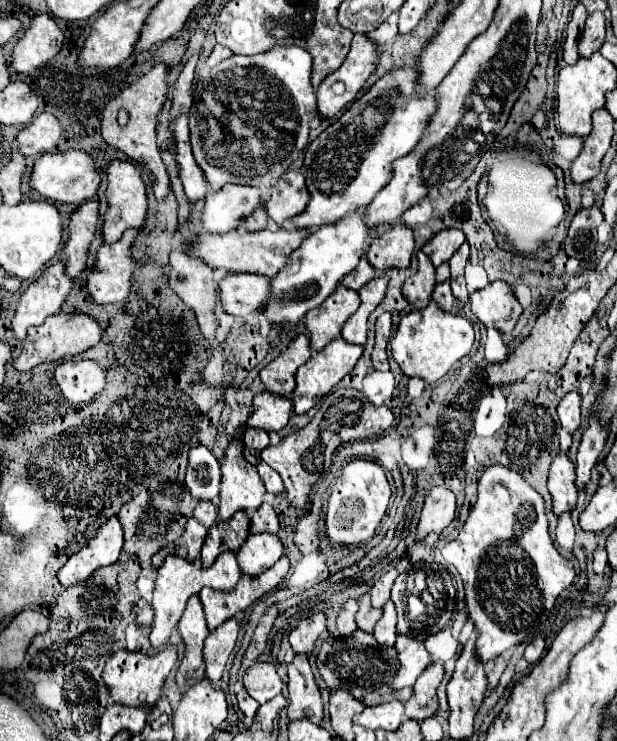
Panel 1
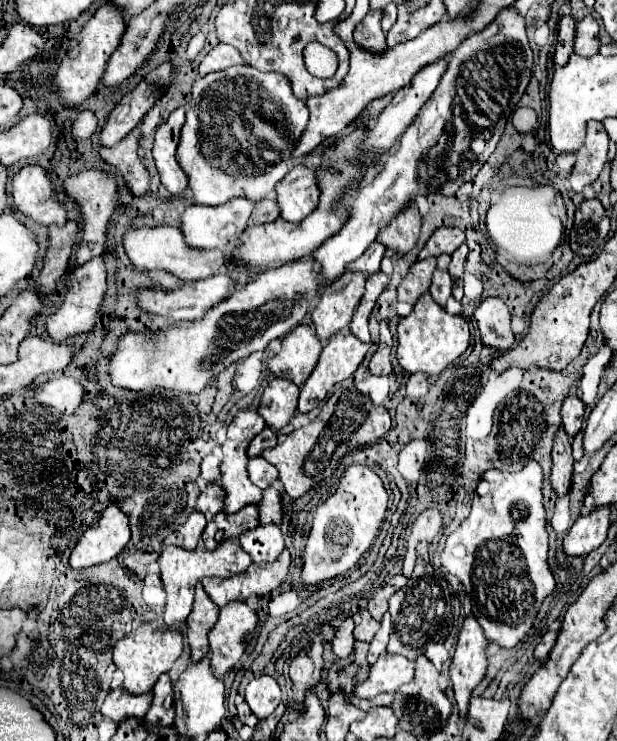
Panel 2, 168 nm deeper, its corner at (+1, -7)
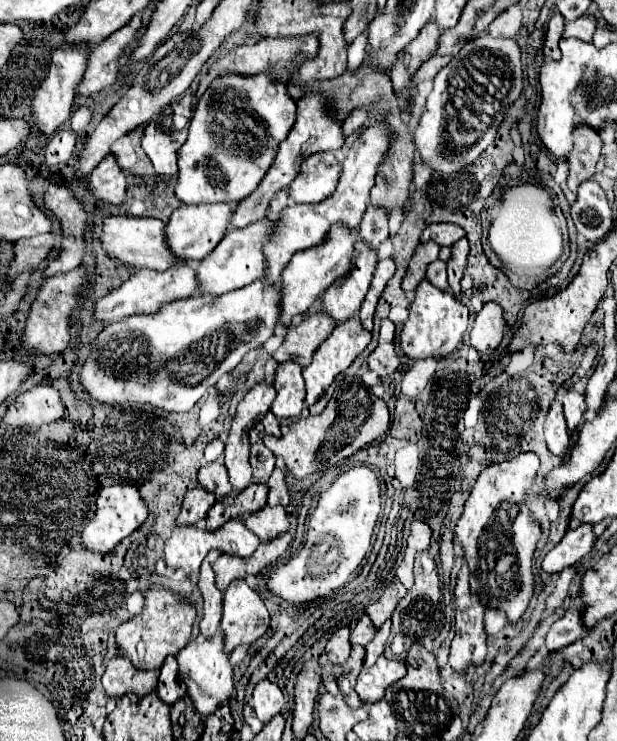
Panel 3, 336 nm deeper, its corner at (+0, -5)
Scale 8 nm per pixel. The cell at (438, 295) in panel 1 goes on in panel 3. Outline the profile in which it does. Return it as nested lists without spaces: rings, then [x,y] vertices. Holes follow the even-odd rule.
[[[441,260],[431,262],[431,266],[427,268],[427,280],[429,280],[435,288],[439,288],[439,290],[449,290],[447,272],[445,272],[445,262],[441,262]]]

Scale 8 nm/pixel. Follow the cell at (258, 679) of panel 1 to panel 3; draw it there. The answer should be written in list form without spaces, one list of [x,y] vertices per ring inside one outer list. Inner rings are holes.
[[[265,678],[265,680],[261,680],[261,682],[255,684],[253,696],[251,696],[251,702],[249,704],[255,710],[257,718],[263,724],[267,724],[269,718],[273,718],[277,712],[283,710],[285,696],[283,696],[281,688],[275,682],[271,682],[271,680]]]

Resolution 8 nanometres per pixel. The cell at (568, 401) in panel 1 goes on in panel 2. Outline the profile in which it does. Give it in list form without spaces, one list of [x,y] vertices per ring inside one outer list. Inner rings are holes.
[[[570,394],[562,404],[562,422],[570,438],[576,436],[584,424],[584,408],[584,402],[574,394]]]

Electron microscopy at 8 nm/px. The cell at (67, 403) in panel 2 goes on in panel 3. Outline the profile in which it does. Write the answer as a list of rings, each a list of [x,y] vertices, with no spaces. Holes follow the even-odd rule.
[[[39,384],[19,394],[7,410],[5,422],[19,428],[37,428],[41,424],[55,422],[63,416],[65,408],[59,390],[51,384]]]

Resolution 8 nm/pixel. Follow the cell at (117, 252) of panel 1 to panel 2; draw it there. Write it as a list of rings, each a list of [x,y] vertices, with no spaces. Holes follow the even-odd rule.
[[[98,256],[84,266],[76,266],[68,276],[66,276],[66,292],[64,292],[64,302],[62,306],[52,312],[46,318],[46,332],[54,342],[62,342],[70,336],[90,332],[102,316],[98,314],[98,304],[104,300],[106,294],[106,268],[104,268],[104,258]]]

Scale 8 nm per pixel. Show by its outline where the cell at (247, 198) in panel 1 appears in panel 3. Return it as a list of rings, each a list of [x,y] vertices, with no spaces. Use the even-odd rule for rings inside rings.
[[[197,204],[197,206],[179,206],[167,224],[167,244],[171,246],[173,254],[183,260],[203,260],[209,256],[219,240],[225,236],[231,214],[235,214],[235,204]]]

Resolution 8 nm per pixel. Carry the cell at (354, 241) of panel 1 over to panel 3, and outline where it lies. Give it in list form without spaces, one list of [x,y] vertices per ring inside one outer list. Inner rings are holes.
[[[263,278],[243,286],[239,290],[227,292],[223,296],[191,296],[179,302],[171,302],[153,316],[129,316],[127,320],[113,322],[105,326],[95,340],[91,354],[87,356],[83,370],[79,374],[83,388],[93,400],[121,406],[151,406],[155,410],[167,412],[187,412],[201,396],[217,384],[217,380],[231,372],[243,356],[251,350],[259,350],[275,332],[281,316],[281,284],[265,284]]]

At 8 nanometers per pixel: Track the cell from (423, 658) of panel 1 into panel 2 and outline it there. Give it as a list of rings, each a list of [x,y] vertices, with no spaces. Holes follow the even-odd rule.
[[[382,652],[376,664],[370,666],[368,678],[354,686],[354,696],[358,698],[374,698],[382,692],[396,692],[402,684],[414,678],[414,664],[396,654]]]

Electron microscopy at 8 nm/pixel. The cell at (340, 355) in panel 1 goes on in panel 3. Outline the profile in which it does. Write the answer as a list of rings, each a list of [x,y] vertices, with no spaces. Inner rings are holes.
[[[349,318],[347,322],[341,322],[335,326],[327,342],[323,342],[323,346],[319,346],[319,350],[315,352],[313,362],[307,366],[307,370],[303,370],[303,378],[307,386],[307,398],[305,398],[307,406],[313,406],[321,398],[321,394],[331,386],[335,376],[345,372],[353,364],[353,360],[369,346],[369,342],[371,342],[371,332],[363,330],[357,318]]]

